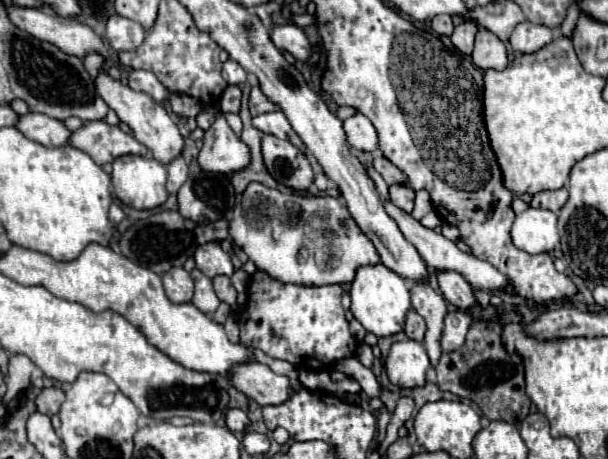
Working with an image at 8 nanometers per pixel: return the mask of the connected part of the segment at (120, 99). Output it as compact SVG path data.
M99 71L95 77L95 87L97 93L101 95L101 99L117 113L117 117L131 127L133 137L143 143L151 155L161 161L161 163L169 163L173 157L177 157L183 151L183 137L175 125L175 121L169 117L169 113L165 111L163 105L159 105L157 101L153 101L147 93L141 91L133 91L129 85L113 79L111 75L107 75L105 71Z

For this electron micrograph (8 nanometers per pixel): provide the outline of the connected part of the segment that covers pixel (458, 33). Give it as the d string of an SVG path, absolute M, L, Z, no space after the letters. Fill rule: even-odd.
M463 21L455 27L453 35L451 35L451 43L465 55L471 55L473 51L473 41L475 41L475 33L477 33L477 25L475 21Z

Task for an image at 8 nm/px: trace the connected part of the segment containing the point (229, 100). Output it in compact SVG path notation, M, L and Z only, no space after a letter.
M229 85L229 87L223 91L223 95L221 95L221 99L219 99L217 105L219 105L219 109L221 109L223 113L239 113L241 89L235 87L235 85Z

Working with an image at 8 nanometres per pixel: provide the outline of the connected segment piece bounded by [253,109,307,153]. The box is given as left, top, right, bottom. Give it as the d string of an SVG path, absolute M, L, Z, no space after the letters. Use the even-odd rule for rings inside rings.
M275 109L275 111L271 111L271 113L253 117L253 125L255 125L259 131L263 131L263 133L271 133L271 135L275 135L275 137L279 137L279 139L291 141L301 153L307 151L307 149L305 149L305 143L303 143L301 137L293 131L293 127L289 125L289 121L287 121L287 117L285 117L285 113L283 113L281 109Z

